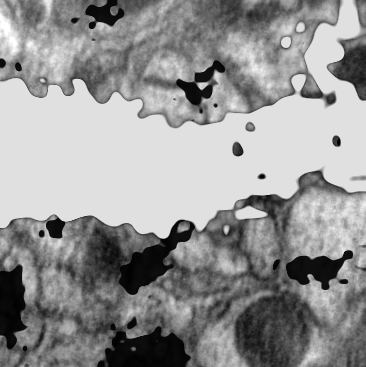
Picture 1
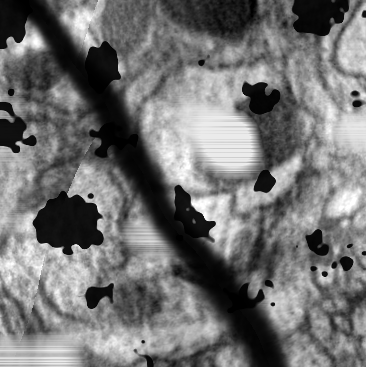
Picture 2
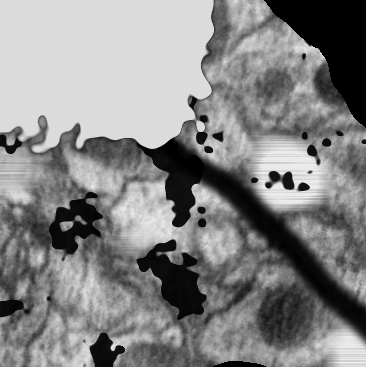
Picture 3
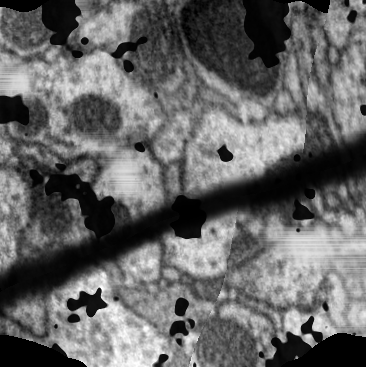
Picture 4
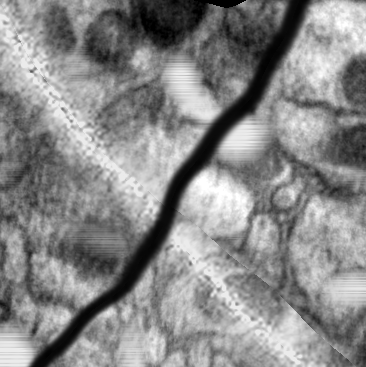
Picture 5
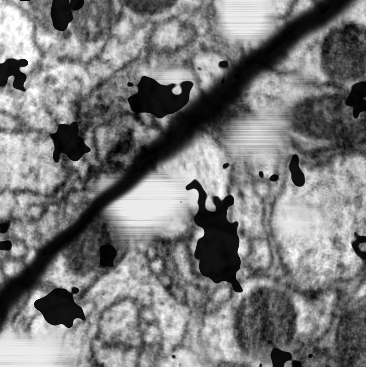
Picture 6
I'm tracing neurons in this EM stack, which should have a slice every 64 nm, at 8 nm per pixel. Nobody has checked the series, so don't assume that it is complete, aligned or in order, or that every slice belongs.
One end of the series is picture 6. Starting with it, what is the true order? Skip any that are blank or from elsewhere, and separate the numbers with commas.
6, 5, 1, 3, 2, 4

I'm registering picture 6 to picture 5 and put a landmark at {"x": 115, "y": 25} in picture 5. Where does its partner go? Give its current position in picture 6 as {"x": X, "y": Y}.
{"x": 93, "y": 4}

